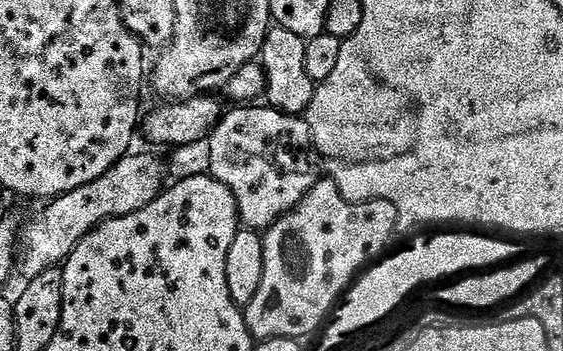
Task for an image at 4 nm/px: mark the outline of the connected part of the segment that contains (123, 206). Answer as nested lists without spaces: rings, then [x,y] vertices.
[[[125,155],[103,177],[95,177],[87,185],[79,189],[71,189],[65,195],[46,202],[45,207],[29,224],[19,239],[19,271],[25,277],[43,273],[52,267],[61,267],[70,253],[100,223],[117,217],[127,217],[131,213],[139,213],[139,209],[147,209],[151,201],[160,197],[167,186],[165,167],[153,155]]]

